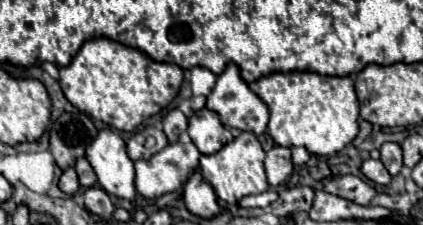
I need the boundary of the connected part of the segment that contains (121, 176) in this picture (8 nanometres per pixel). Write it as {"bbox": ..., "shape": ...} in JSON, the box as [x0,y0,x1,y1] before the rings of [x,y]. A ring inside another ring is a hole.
{"bbox":[86,128,134,198],"shape":[[[110,128],[100,130],[86,148],[86,160],[94,168],[100,188],[118,198],[134,198],[134,162],[128,158],[126,144],[118,134]]]}

